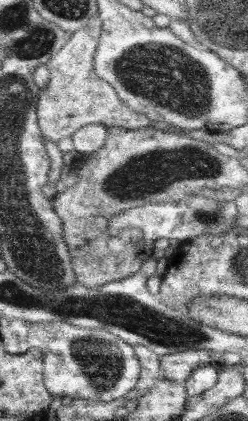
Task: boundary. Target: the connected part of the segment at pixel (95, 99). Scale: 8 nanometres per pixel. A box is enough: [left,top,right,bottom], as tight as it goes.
[35,16,150,143]

